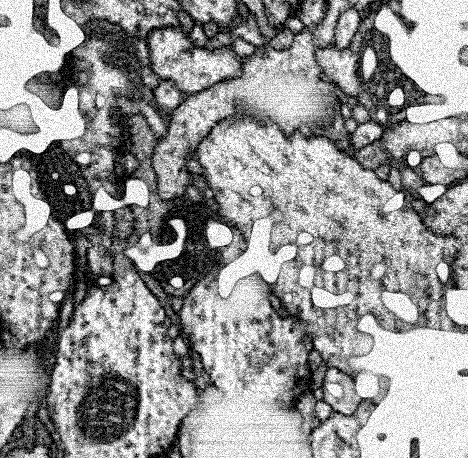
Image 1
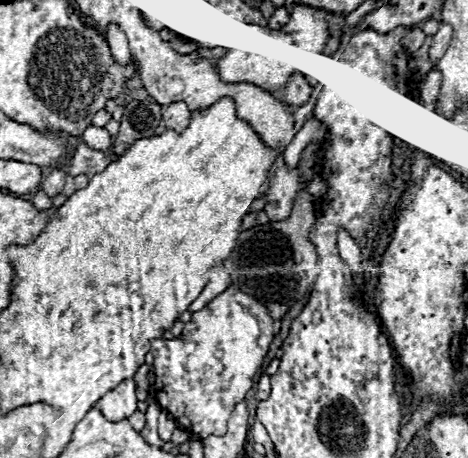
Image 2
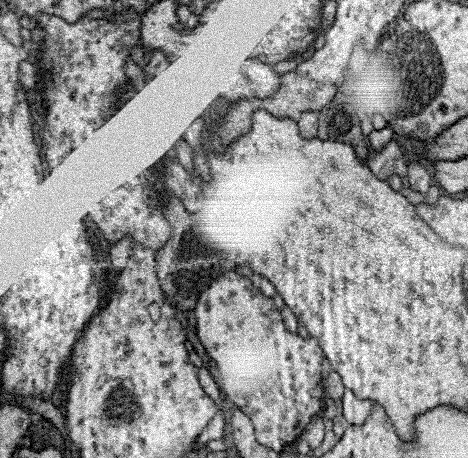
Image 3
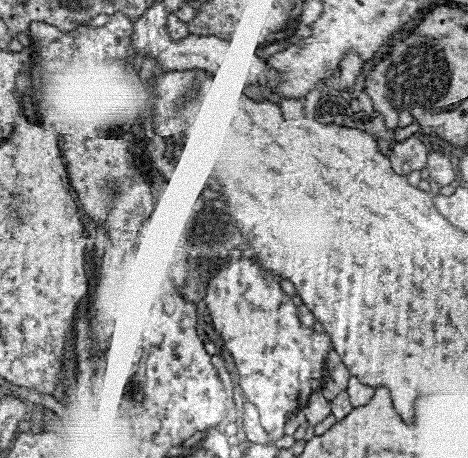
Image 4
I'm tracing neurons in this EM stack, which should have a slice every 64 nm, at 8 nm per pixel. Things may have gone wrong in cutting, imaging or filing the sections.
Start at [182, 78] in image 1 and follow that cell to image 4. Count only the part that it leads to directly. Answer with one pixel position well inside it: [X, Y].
[150, 37]

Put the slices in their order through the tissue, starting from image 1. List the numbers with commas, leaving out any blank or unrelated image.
1, 2, 3, 4

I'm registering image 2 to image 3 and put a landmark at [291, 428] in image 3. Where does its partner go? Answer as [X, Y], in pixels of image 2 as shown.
[190, 418]

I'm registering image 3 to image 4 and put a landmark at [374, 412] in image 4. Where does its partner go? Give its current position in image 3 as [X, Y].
[369, 426]

